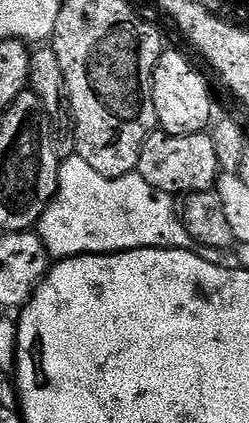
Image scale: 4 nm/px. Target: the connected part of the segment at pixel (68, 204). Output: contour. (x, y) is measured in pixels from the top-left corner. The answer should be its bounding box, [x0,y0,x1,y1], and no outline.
[39,153,194,249]

